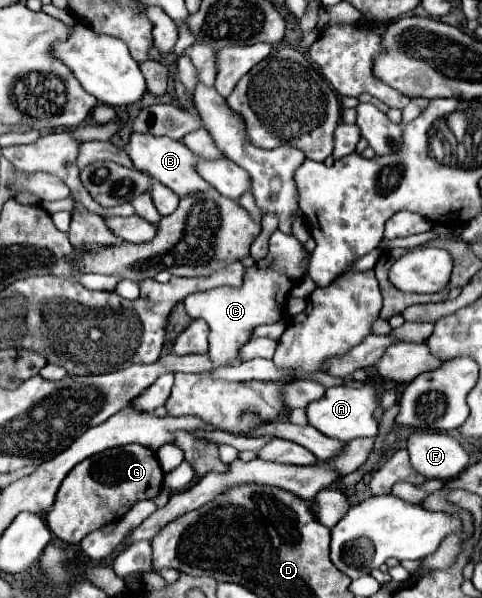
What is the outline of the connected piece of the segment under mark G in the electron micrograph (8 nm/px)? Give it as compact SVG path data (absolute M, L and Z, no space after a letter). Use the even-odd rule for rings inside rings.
M124 445L112 447L78 463L56 495L52 509L46 513L46 523L50 531L70 545L78 545L88 533L100 529L106 523L118 521L136 501L154 499L162 489L164 471L160 469L158 459L154 459L154 451L144 445ZM78 483L78 485L72 485Z

